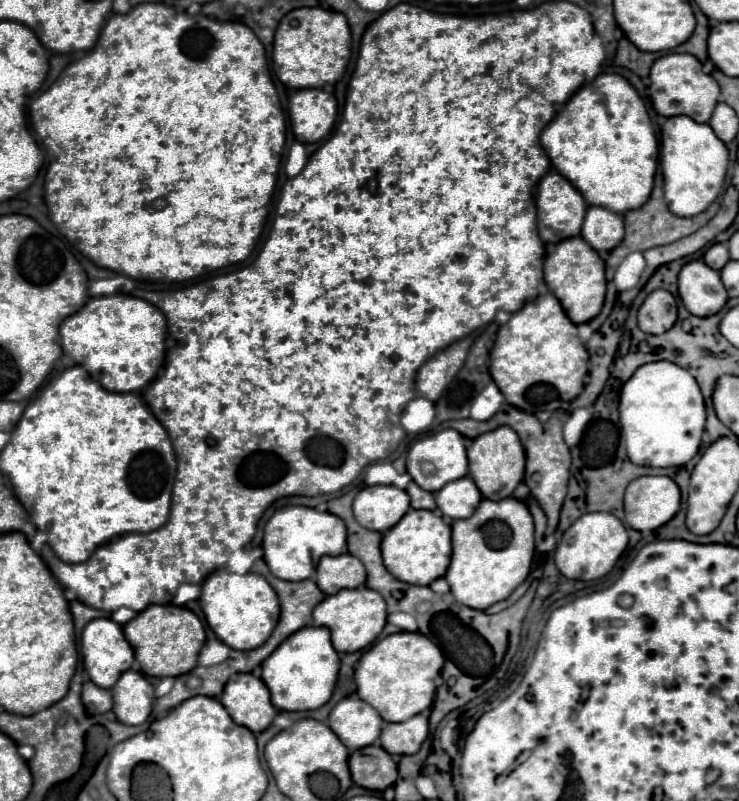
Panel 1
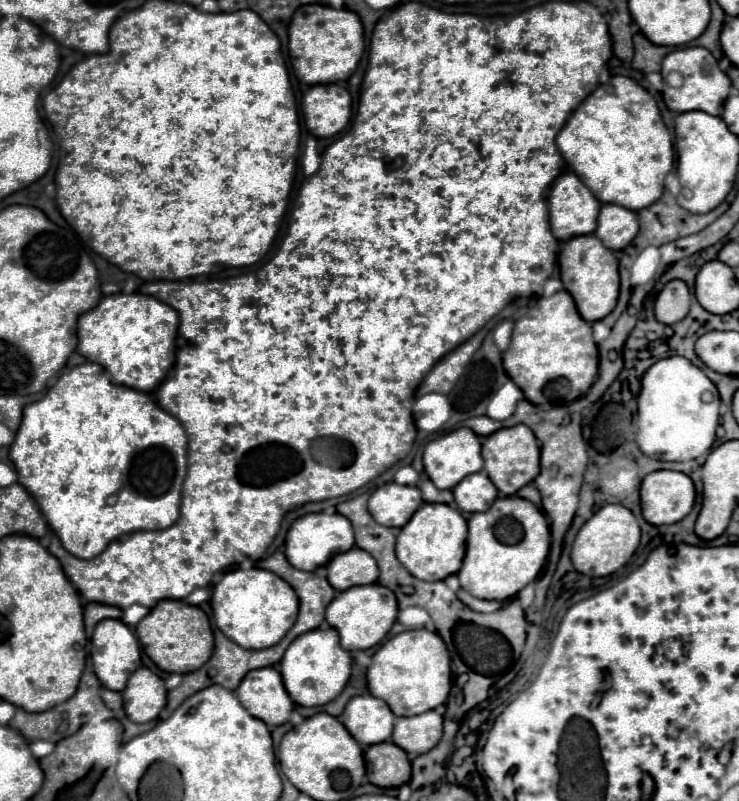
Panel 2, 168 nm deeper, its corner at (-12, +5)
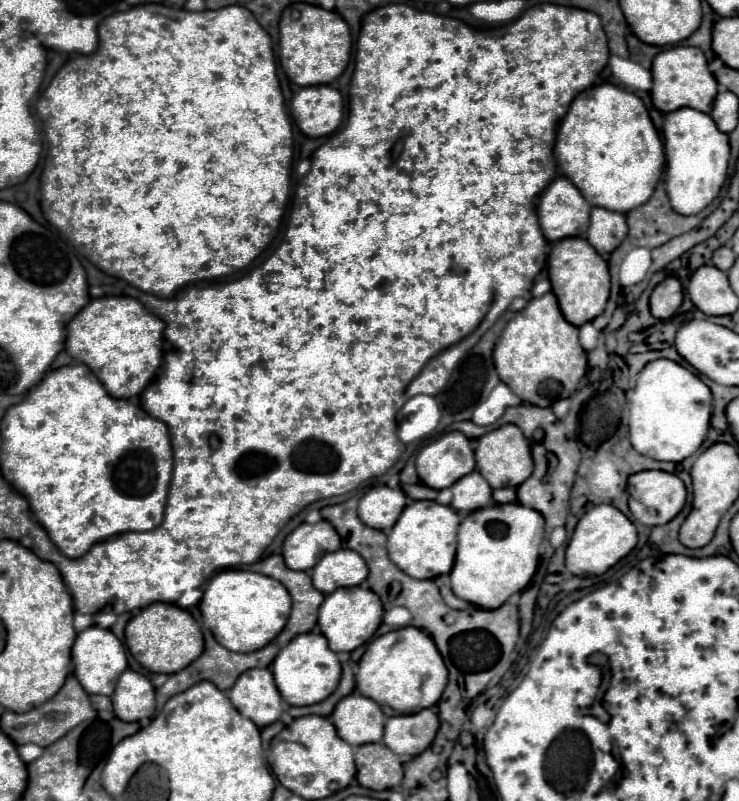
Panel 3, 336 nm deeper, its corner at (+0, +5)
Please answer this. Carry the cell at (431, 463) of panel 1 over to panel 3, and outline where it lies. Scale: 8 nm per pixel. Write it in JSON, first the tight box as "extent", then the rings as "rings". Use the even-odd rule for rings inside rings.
{"extent":[415,431,475,491],"rings":[[[459,431],[445,433],[419,451],[415,467],[427,487],[437,491],[451,487],[453,481],[475,469],[471,441]]]}

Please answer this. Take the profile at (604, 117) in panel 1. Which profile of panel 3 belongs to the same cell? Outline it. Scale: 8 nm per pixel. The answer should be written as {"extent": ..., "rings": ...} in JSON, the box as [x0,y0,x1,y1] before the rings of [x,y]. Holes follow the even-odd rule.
{"extent":[553,83,665,213],"rings":[[[601,83],[579,93],[561,119],[553,155],[559,171],[573,181],[593,207],[627,213],[643,205],[661,179],[665,155],[643,101],[617,85]]]}

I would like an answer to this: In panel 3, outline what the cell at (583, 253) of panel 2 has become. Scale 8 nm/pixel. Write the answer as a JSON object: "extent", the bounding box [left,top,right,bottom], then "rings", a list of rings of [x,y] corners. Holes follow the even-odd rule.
{"extent":[549,237,610,325],"rings":[[[567,237],[553,243],[549,253],[551,293],[557,295],[561,313],[571,325],[583,325],[603,313],[610,295],[608,262],[581,237]]]}

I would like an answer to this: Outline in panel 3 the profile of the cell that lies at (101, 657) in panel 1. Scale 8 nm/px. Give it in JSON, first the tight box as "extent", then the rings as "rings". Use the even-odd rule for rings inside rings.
{"extent":[73,625,127,695],"rings":[[[91,625],[85,631],[81,631],[75,639],[73,669],[75,669],[75,677],[81,681],[83,689],[89,695],[95,695],[95,693],[111,695],[115,689],[115,683],[117,683],[117,677],[127,669],[125,647],[109,629],[101,629],[97,625]]]}

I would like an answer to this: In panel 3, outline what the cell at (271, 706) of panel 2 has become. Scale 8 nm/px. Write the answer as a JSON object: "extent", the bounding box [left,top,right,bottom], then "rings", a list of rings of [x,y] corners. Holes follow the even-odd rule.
{"extent":[227,669,283,727],"rings":[[[269,669],[245,671],[227,691],[227,697],[233,707],[241,715],[249,717],[257,727],[275,723],[283,711],[283,701]]]}

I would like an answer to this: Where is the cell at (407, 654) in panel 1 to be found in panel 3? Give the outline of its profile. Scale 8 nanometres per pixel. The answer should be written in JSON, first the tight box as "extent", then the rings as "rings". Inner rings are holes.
{"extent":[356,627,447,717],"rings":[[[403,627],[373,639],[358,667],[356,689],[361,695],[377,701],[387,717],[433,707],[447,685],[447,669],[433,645],[433,639],[417,627]]]}

